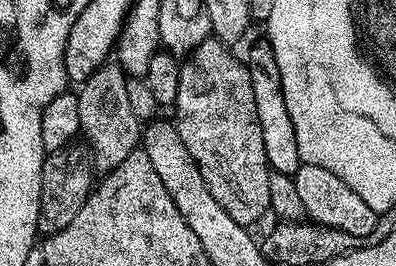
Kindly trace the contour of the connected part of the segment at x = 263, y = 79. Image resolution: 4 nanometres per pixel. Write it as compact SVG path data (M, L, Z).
M266 38L256 41L248 56L246 55L248 73L253 87L254 102L257 104L258 122L261 123L262 142L266 148L269 167L278 173L293 177L302 163L298 154L297 138L289 111L286 110L285 94L282 93L282 78L278 62L274 59L272 44Z

